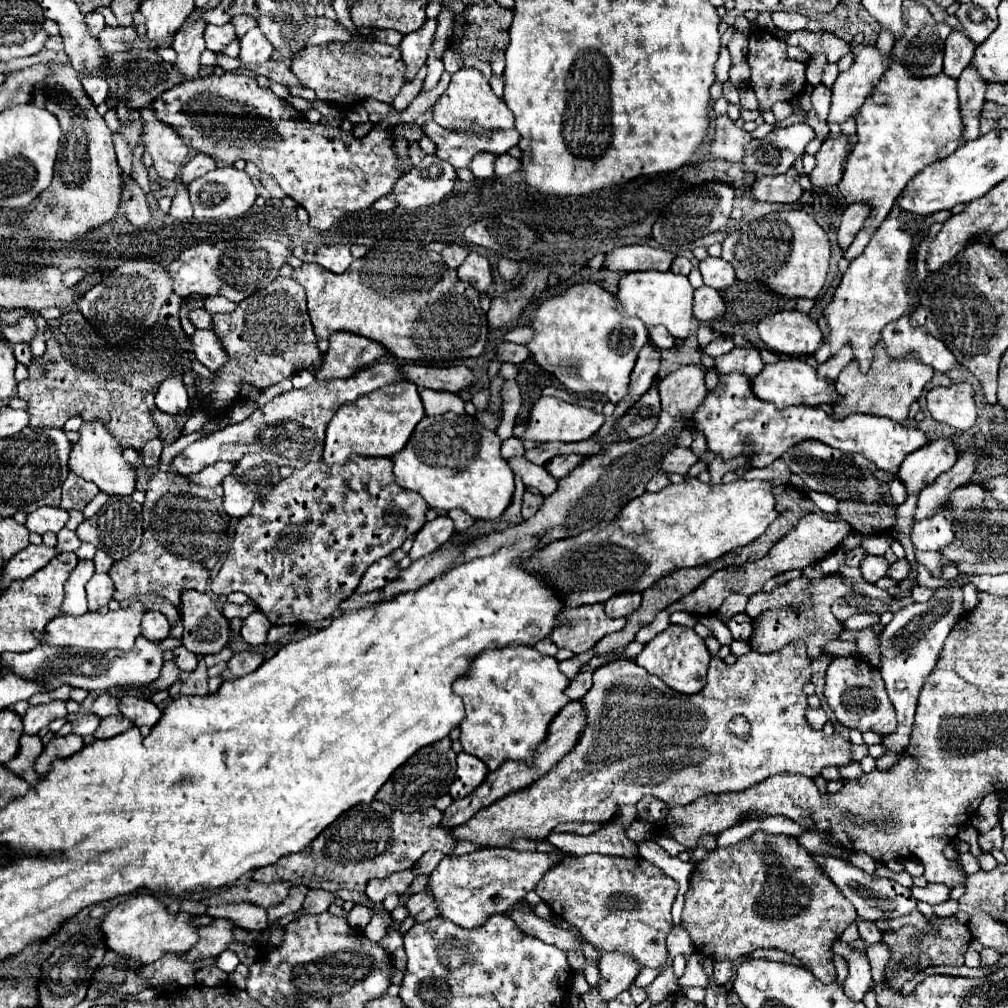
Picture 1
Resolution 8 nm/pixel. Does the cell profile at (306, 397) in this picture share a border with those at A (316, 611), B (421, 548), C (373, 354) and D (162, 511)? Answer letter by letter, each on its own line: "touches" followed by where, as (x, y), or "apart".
A: touches (308, 463)
B: apart
C: touches (346, 378)
D: touches (179, 473)

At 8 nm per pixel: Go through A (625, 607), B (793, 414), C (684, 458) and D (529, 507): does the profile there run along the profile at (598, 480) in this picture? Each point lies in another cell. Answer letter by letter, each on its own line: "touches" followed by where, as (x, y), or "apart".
A: apart
B: touches (696, 408)
C: touches (663, 457)
D: touches (537, 511)

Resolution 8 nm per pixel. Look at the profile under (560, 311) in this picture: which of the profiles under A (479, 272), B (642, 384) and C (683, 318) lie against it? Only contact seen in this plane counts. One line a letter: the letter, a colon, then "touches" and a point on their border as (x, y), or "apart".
A: apart
B: touches (630, 374)
C: touches (628, 314)

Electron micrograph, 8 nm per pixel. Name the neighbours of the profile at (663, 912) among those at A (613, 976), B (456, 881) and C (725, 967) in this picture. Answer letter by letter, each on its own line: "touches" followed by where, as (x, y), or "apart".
A: touches (624, 953)
B: touches (544, 874)
C: apart

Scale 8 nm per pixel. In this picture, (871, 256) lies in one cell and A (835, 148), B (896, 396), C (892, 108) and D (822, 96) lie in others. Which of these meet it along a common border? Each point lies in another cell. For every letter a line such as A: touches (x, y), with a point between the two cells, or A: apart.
A: apart
B: touches (870, 362)
C: touches (872, 234)
D: apart

